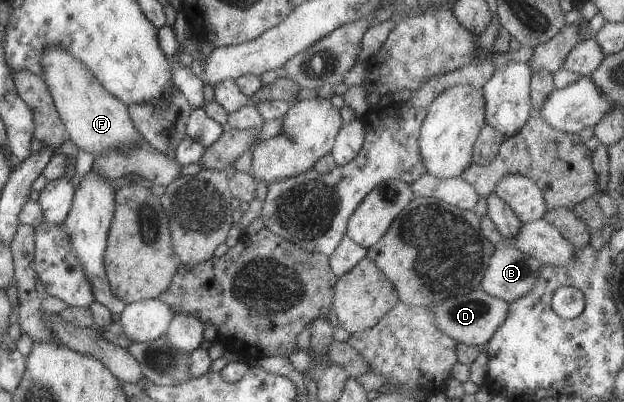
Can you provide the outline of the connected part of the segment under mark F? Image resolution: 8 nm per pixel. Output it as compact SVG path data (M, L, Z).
M49 45L39 59L40 79L53 99L71 150L82 150L97 157L105 151L129 149L135 143L143 141L141 133L135 131L133 121L128 117L127 107L117 97L107 93L81 61L69 57L69 53L59 45Z

